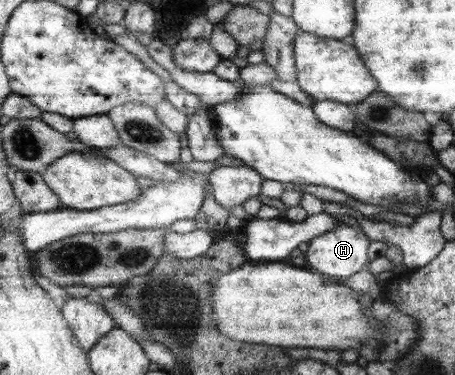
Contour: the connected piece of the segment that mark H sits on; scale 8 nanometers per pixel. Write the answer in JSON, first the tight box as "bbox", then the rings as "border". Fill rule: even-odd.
{"bbox":[303,222,371,278],"border":[[[343,222],[308,242],[309,248],[303,252],[305,266],[338,278],[347,278],[363,269],[371,243],[363,230]]]}

